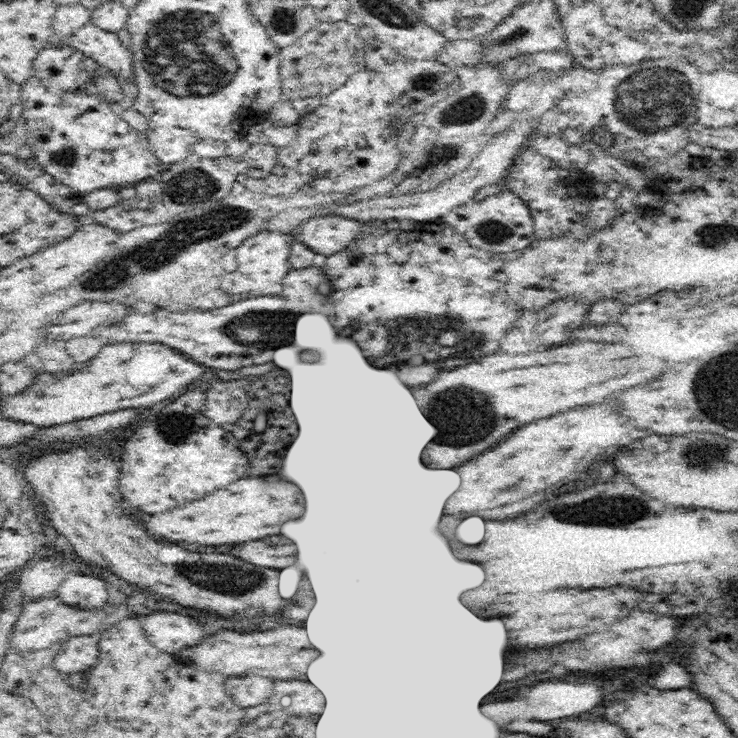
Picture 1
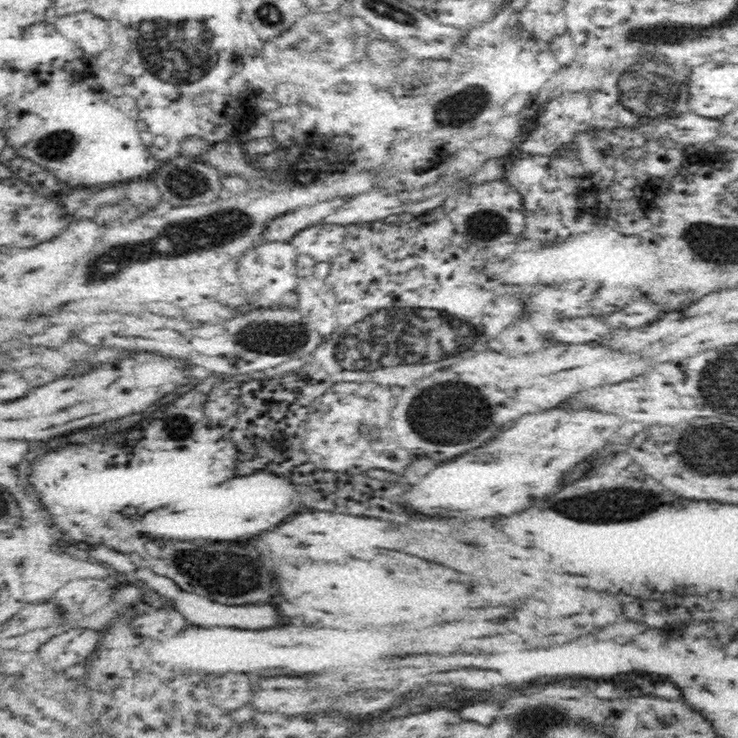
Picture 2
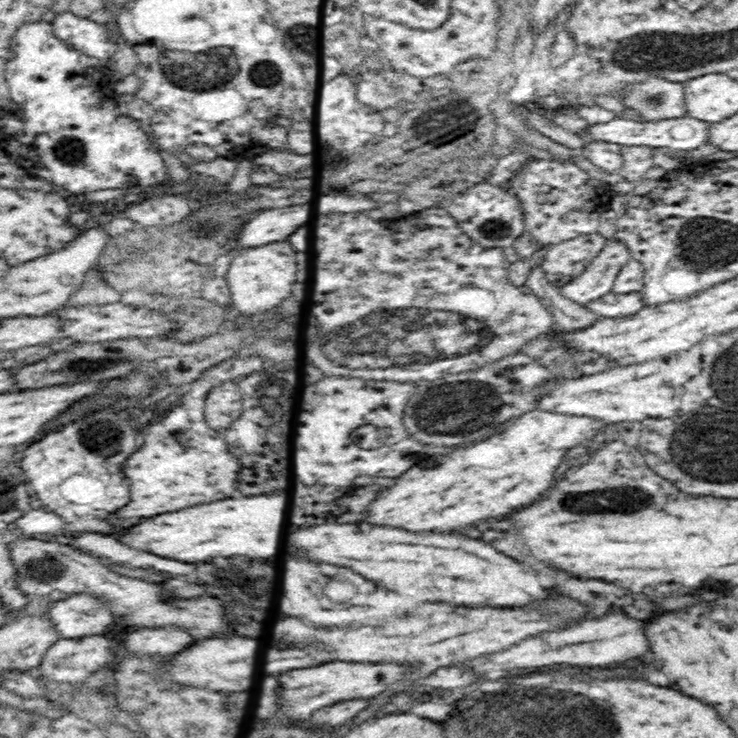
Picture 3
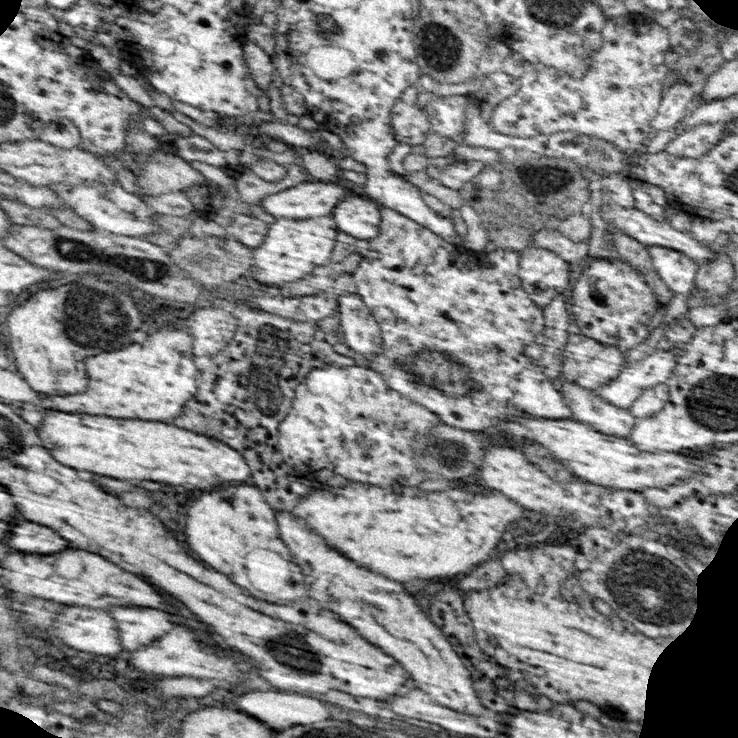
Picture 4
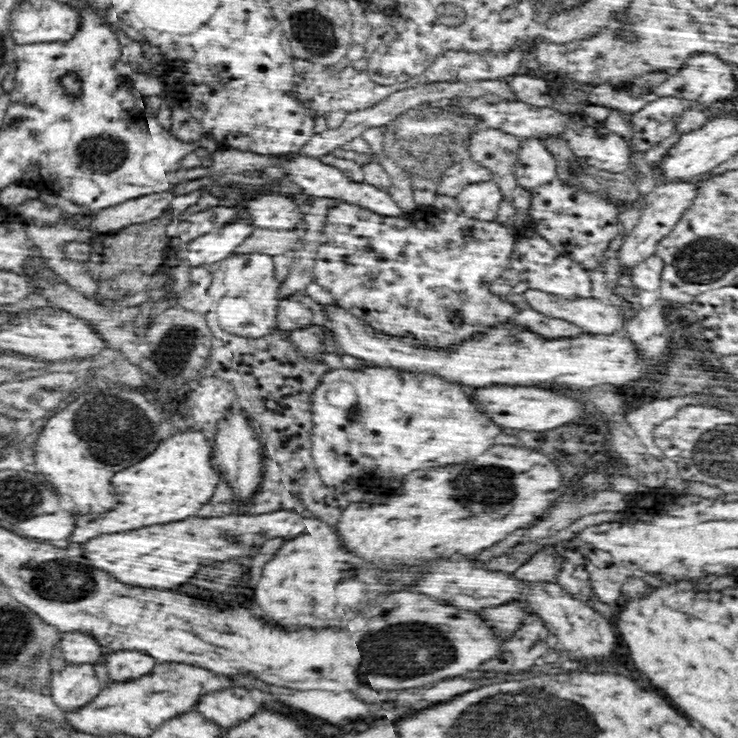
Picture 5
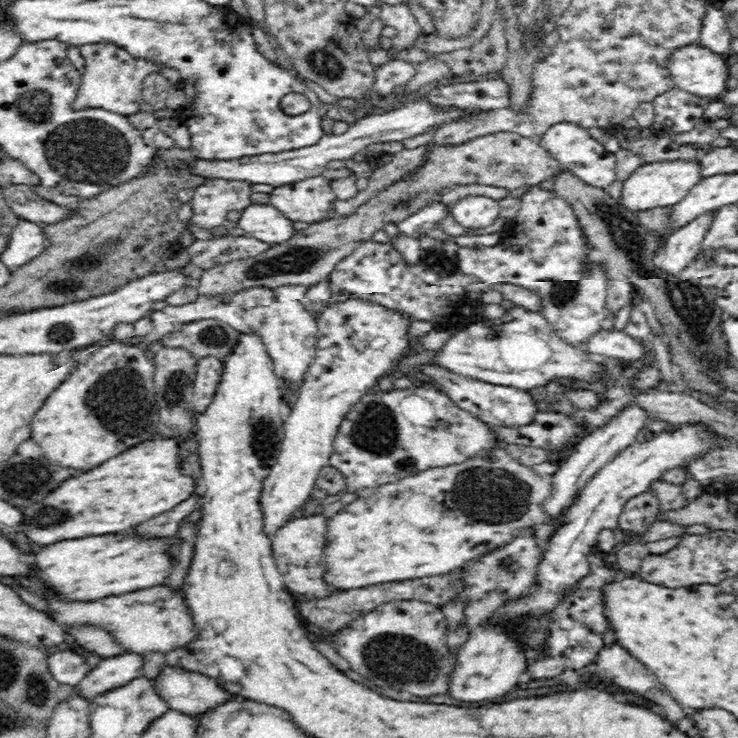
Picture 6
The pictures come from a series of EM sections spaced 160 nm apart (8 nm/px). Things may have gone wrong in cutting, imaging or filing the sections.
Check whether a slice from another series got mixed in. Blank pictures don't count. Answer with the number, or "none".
none

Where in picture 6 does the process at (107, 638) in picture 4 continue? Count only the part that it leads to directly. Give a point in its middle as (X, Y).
(173, 733)

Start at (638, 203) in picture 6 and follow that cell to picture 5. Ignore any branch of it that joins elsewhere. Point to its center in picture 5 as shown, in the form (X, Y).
(721, 138)

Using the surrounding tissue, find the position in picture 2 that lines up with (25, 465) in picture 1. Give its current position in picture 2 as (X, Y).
(32, 467)

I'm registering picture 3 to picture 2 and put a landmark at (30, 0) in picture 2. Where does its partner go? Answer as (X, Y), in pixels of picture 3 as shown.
(34, 6)

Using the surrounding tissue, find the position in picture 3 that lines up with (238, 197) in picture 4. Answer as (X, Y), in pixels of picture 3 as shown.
(182, 261)

